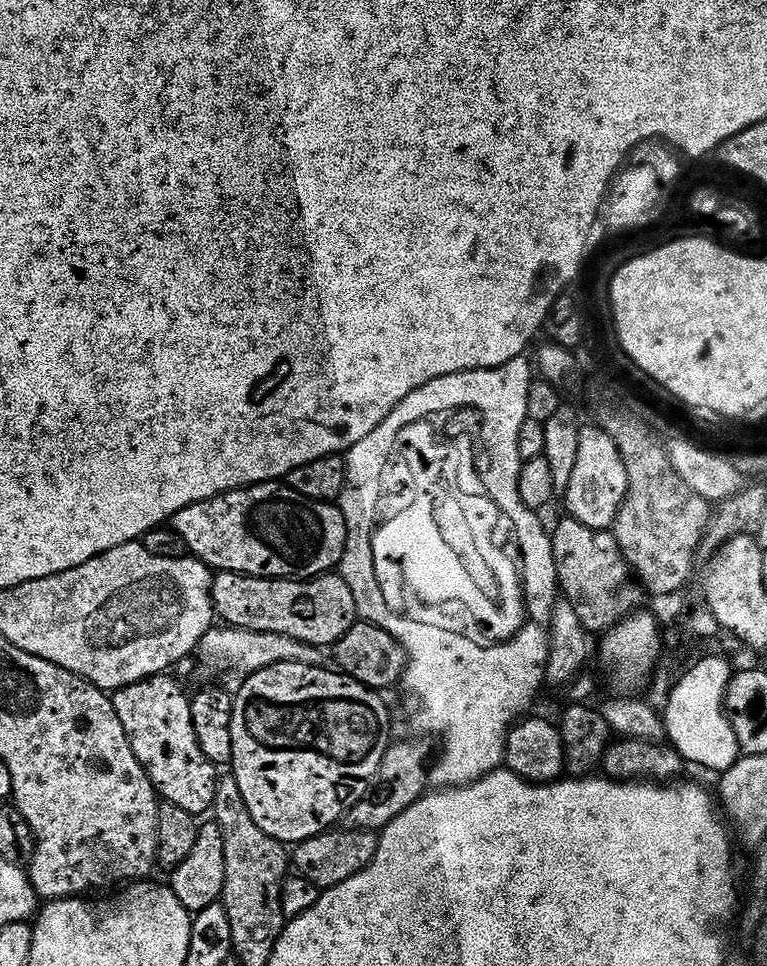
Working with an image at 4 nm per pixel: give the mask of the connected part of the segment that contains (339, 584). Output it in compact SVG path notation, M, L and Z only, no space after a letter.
M222 572L210 584L212 606L217 617L220 616L225 625L233 628L245 628L247 632L269 632L282 634L286 638L301 640L309 646L328 644L334 646L358 622L358 613L354 594L350 594L350 586L346 586L344 577L339 574L321 576L311 582L284 582L279 586L269 586L267 583L246 576L235 576L232 572Z

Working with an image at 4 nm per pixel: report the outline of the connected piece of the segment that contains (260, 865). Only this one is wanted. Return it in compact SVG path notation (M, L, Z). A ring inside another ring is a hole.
M221 775L216 782L214 823L222 830L222 846L226 846L226 882L222 903L230 922L232 942L240 946L256 944L259 940L271 941L279 937L286 924L280 889L290 872L290 852L285 845L270 838L254 818L250 818L246 798L242 798L242 790L238 790L235 775L227 775Z

